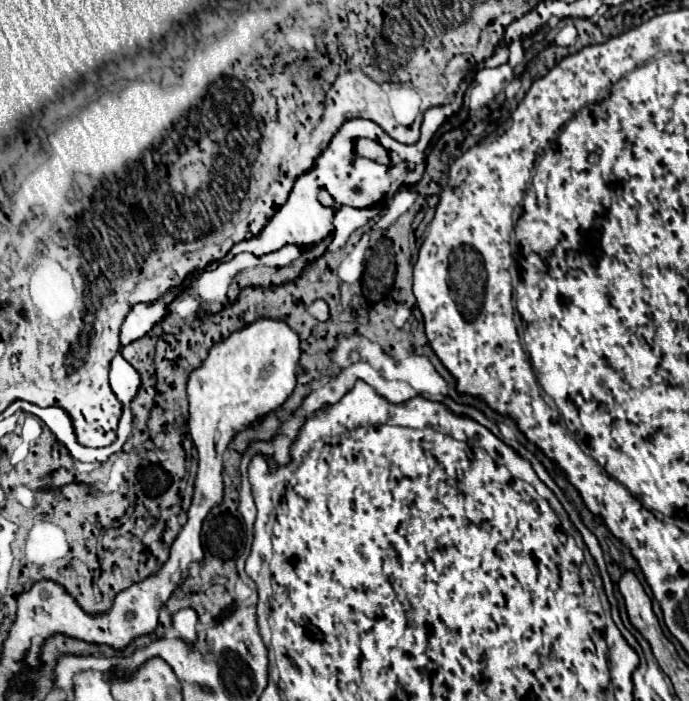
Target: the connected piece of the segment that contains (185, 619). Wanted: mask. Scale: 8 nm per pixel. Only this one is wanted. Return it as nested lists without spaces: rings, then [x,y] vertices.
[[[185,608],[185,610],[179,610],[175,616],[173,616],[173,628],[175,632],[179,632],[179,636],[185,640],[185,642],[193,642],[197,638],[197,614],[195,610],[191,608]]]

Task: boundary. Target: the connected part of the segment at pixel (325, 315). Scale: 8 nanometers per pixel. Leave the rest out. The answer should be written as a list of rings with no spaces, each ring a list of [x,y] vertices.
[[[315,300],[315,302],[311,304],[311,308],[309,308],[309,312],[311,312],[313,316],[319,316],[317,317],[319,319],[322,316],[322,319],[320,319],[319,322],[328,320],[330,316],[329,306],[327,306],[327,304],[323,302],[323,300]]]

